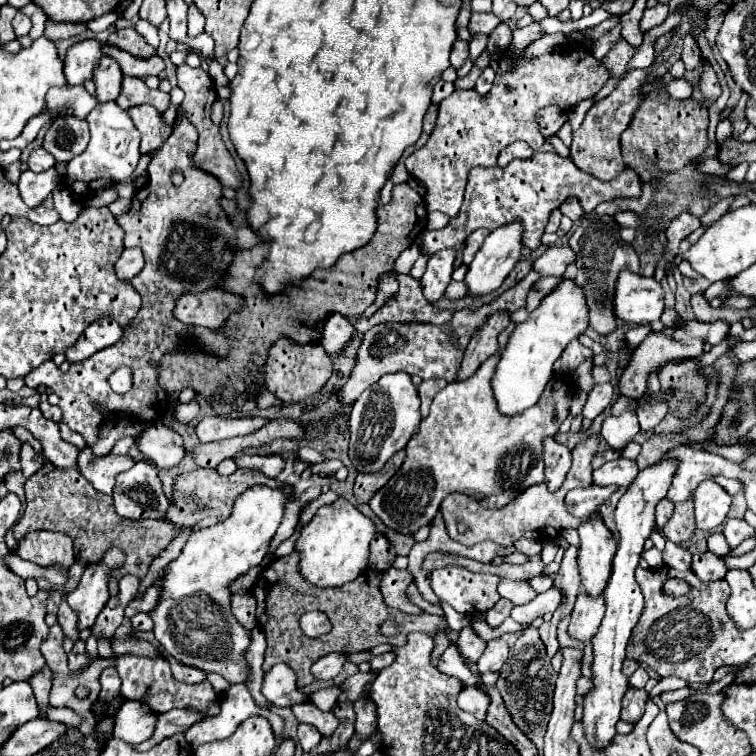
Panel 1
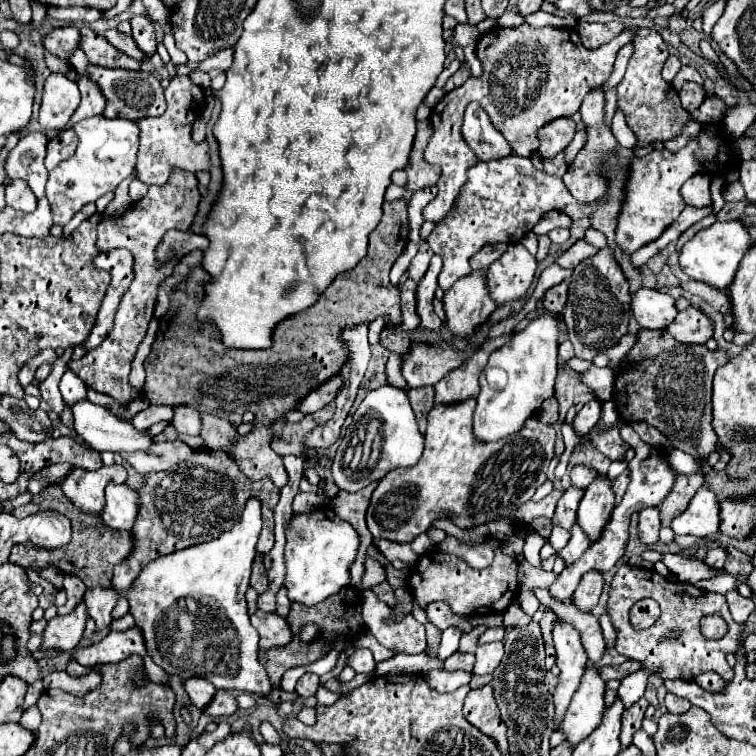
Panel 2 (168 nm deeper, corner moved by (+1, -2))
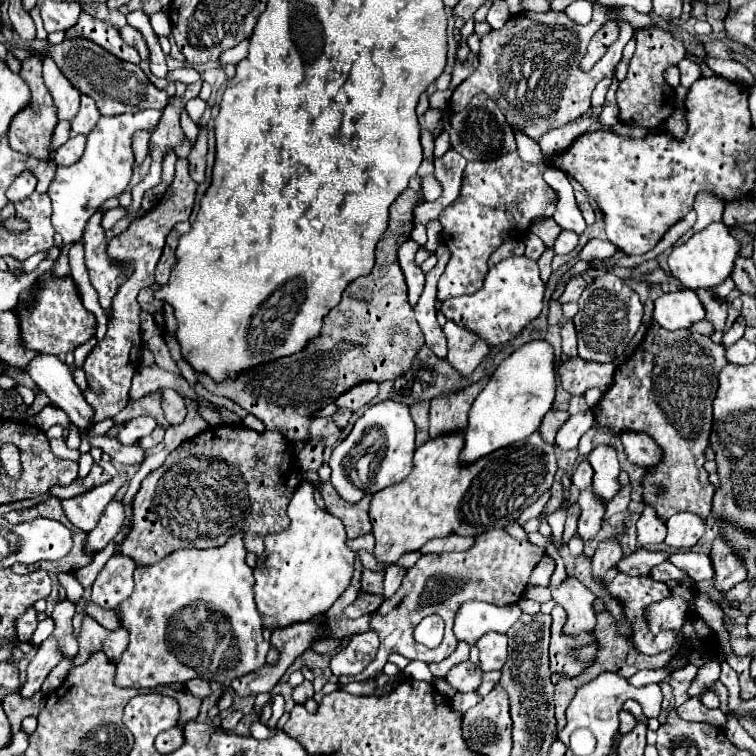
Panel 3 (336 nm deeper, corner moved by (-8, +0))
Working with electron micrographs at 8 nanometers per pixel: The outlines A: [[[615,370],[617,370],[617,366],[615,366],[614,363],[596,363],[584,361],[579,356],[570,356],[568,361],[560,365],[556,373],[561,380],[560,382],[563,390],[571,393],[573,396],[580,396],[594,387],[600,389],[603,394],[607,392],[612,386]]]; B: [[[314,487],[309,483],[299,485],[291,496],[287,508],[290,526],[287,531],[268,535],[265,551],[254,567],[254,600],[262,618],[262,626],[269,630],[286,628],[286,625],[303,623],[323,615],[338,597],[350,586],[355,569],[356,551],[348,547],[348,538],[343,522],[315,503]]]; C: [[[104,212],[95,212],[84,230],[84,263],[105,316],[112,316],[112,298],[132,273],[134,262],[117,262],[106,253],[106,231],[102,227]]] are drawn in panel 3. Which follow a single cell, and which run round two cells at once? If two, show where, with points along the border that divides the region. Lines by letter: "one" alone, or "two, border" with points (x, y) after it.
A: one
B: one
C: one

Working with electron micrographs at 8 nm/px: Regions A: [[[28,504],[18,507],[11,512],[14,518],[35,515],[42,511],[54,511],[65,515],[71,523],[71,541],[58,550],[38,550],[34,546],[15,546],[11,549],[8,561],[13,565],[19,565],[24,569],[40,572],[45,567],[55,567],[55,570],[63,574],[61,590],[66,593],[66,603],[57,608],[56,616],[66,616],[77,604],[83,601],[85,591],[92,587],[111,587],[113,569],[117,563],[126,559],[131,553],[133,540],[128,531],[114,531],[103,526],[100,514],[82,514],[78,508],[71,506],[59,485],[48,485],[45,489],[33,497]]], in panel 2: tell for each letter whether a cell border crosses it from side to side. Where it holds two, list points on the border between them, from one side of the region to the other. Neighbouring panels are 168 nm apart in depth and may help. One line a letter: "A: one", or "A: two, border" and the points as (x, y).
A: two, border (63, 575), (74, 574), (87, 587)

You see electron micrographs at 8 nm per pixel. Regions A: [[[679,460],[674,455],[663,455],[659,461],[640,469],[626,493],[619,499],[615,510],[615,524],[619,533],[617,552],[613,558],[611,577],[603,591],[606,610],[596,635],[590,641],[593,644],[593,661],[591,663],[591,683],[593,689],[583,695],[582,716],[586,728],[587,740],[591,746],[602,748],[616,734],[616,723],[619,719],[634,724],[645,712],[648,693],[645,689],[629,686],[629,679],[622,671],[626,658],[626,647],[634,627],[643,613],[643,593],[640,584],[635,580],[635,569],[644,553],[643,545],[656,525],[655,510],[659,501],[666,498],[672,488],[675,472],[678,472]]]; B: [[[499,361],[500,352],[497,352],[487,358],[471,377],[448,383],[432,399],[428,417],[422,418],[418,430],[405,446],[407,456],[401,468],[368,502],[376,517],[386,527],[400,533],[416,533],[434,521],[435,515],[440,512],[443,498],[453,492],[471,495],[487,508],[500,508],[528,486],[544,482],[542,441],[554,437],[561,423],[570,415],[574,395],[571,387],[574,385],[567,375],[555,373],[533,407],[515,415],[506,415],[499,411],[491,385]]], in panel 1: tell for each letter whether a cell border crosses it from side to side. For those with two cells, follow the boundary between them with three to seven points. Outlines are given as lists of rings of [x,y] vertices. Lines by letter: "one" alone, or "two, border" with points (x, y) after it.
A: two, border (629, 686), (621, 697), (620, 718)
B: one

